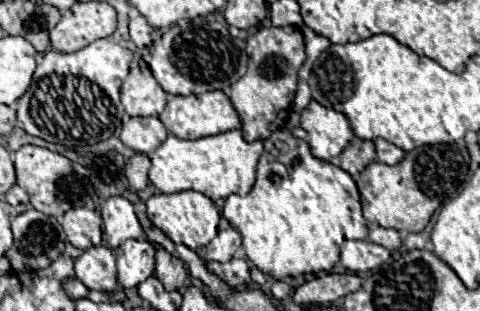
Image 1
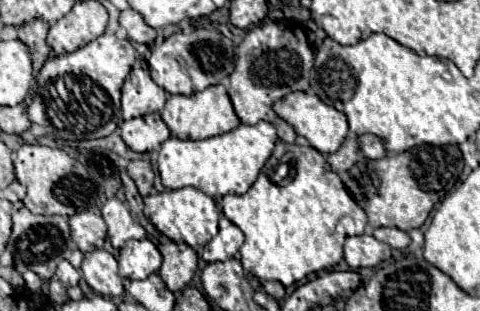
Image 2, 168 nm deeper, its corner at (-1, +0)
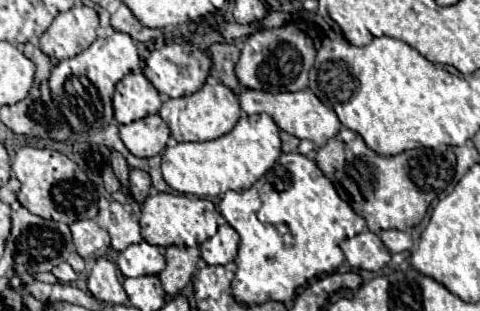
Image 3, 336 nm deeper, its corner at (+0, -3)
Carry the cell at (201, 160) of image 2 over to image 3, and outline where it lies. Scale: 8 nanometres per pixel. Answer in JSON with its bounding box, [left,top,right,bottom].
[163,113,281,197]

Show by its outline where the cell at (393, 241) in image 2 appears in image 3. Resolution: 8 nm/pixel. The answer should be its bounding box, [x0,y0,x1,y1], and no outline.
[381,231,413,253]

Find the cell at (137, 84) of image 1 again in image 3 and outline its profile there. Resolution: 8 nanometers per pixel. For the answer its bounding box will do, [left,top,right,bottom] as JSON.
[113,73,161,123]

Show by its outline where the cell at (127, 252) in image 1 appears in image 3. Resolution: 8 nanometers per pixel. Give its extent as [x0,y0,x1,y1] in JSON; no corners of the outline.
[117,241,165,277]

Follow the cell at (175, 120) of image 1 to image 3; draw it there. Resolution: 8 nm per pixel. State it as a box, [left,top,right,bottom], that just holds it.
[159,83,241,141]

